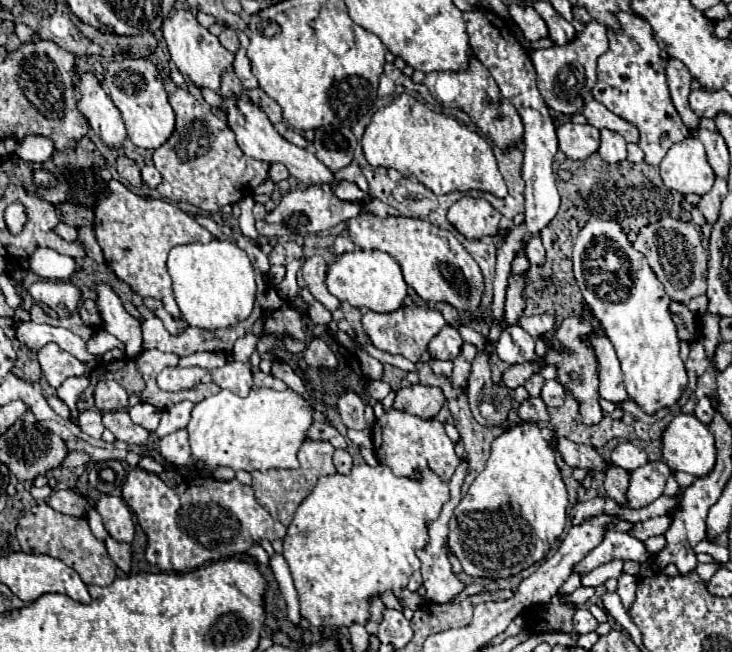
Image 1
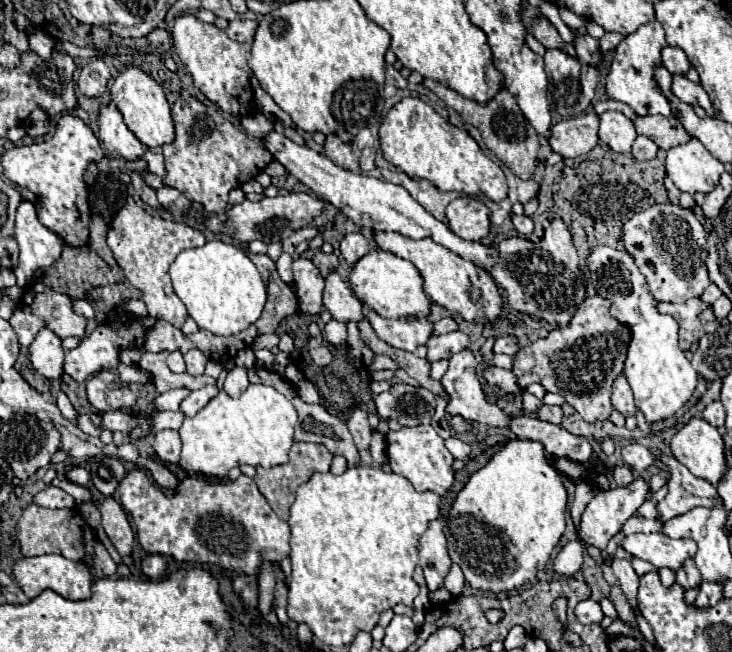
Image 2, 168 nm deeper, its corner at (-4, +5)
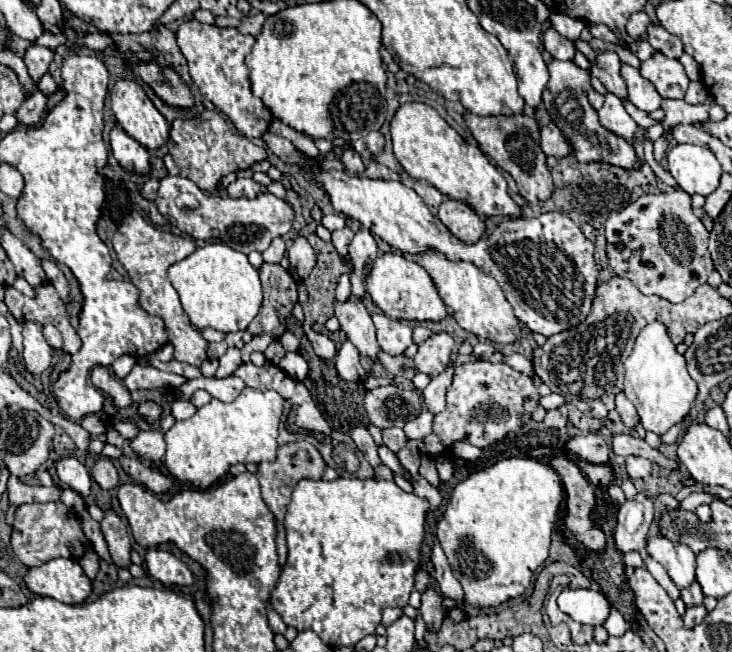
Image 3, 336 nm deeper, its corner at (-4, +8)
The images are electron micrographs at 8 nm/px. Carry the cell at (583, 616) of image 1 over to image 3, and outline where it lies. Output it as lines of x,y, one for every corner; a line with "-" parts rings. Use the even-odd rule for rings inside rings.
564,589
558,595
558,605
574,621
592,627
604,623
610,615
608,599
596,589

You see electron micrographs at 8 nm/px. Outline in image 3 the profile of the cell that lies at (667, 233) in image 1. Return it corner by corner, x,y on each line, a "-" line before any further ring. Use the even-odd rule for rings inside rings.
672,189
672,191
666,191
666,193
654,193
654,195
642,195
638,197
636,201
632,201
628,207
624,207
622,211
614,213
608,217
608,221
604,223
604,229
606,229
606,255
608,255
608,265
612,267
612,271
618,275
618,277
624,277
624,279
630,279
644,295
658,295
658,297
664,297
668,299
670,303
682,303
688,295
692,295
692,291
700,285
700,283
706,283
708,275
714,271
714,265
712,265
712,259
710,259
710,253
708,253
708,231
706,227
702,225
702,221
692,213
692,207
690,207
690,195
682,189

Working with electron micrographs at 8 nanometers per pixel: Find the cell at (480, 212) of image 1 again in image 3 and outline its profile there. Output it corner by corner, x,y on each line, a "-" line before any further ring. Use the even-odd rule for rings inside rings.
446,199
440,205
436,217
450,229
450,233
454,237
458,237
460,241
464,241
468,245
476,243
482,237
484,229
486,229
484,221
464,201

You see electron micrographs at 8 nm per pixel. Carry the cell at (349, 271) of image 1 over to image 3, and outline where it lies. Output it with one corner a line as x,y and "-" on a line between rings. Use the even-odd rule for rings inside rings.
384,253
366,265
366,293
392,319
442,321
448,315
432,277
416,261
402,253

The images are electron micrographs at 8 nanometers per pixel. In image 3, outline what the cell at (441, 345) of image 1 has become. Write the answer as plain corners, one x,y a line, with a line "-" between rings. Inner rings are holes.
434,333
424,343
418,345
414,365
418,371
436,377
450,363
452,351
454,351
454,339
448,333

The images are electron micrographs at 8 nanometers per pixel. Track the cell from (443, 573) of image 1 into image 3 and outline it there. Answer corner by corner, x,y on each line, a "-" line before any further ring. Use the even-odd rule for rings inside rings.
430,587
428,591
422,593
422,605
418,607
420,617
426,623
426,631
434,633
440,629
442,621
444,621
444,613
442,613
442,597
434,591
434,587

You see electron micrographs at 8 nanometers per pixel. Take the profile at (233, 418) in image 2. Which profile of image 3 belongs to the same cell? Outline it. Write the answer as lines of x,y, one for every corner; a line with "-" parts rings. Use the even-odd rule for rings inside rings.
246,387
236,401
222,403
212,399
208,405
200,407
194,417
186,421
176,421
166,433
166,455
164,471
180,483
192,483
194,487
206,489
218,479
222,479
230,465
236,463
262,463
276,459
276,437
284,399
276,391
252,391

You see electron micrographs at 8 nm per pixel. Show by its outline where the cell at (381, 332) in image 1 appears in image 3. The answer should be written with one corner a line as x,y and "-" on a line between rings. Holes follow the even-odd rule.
372,315
374,317
374,327
376,327
376,339
382,351
388,355
402,355
406,347
412,345
412,327
398,321
390,319
386,315

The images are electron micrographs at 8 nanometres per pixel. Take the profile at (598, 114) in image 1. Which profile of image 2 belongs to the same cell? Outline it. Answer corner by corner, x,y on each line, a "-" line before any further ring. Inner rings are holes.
636,116
632,120
638,134
650,138
658,148
668,150
676,144
684,144
690,140
690,134
684,130
678,118
670,116

